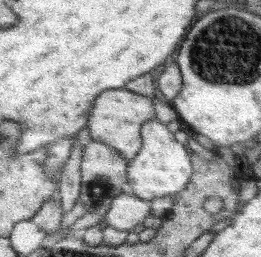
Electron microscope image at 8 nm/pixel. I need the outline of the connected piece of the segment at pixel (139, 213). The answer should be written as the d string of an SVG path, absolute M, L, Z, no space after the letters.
M127 189L112 199L103 217L104 226L131 232L136 226L142 225L146 217L151 217L150 204Z

